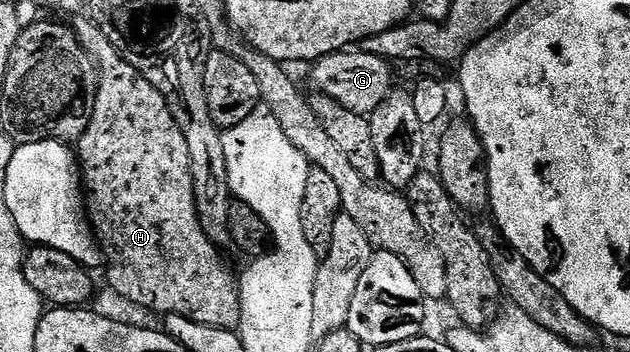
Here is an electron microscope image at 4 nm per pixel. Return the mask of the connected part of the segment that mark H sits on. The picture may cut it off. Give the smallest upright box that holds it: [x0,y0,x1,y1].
[72,17,242,332]

